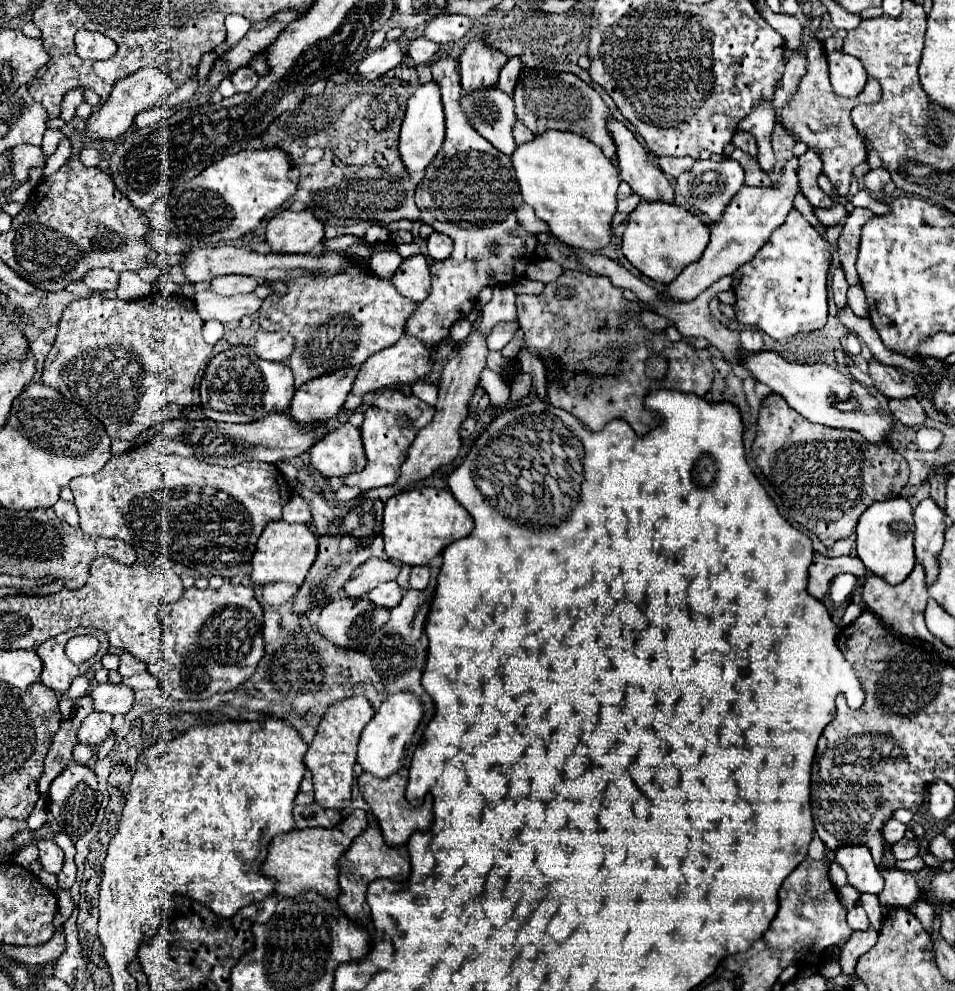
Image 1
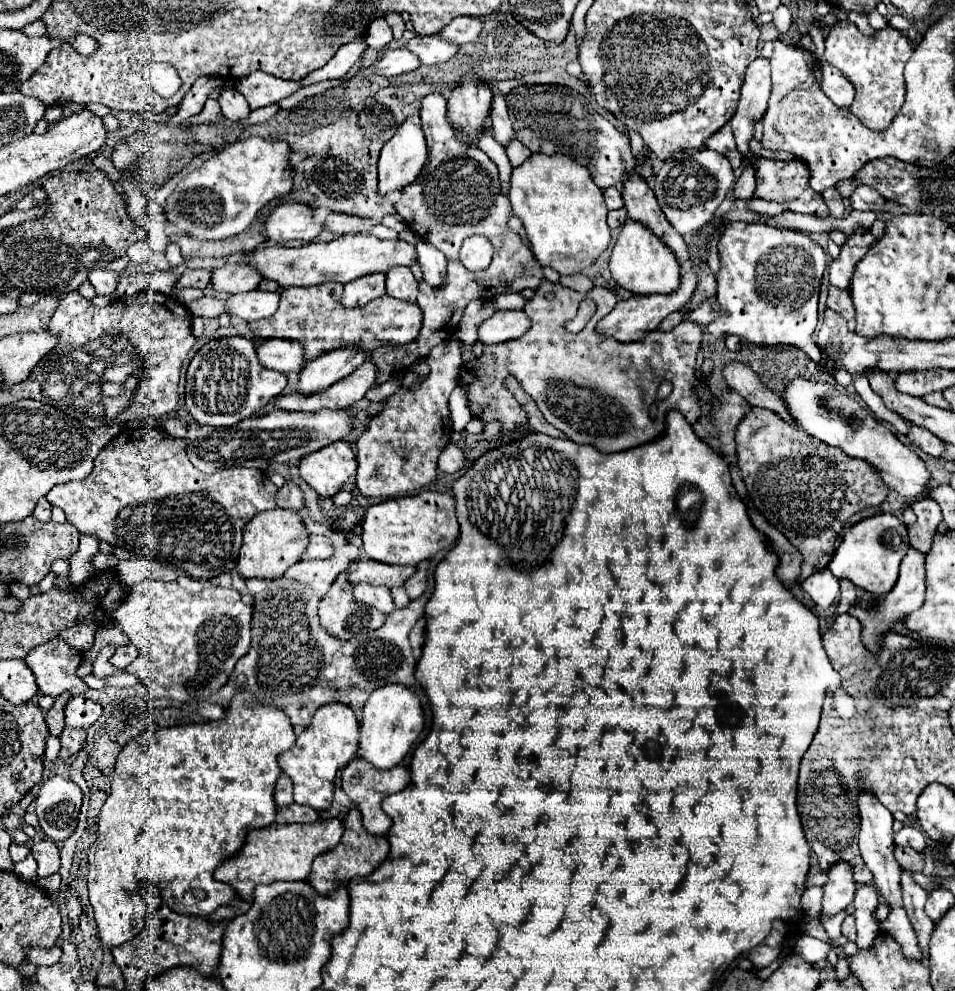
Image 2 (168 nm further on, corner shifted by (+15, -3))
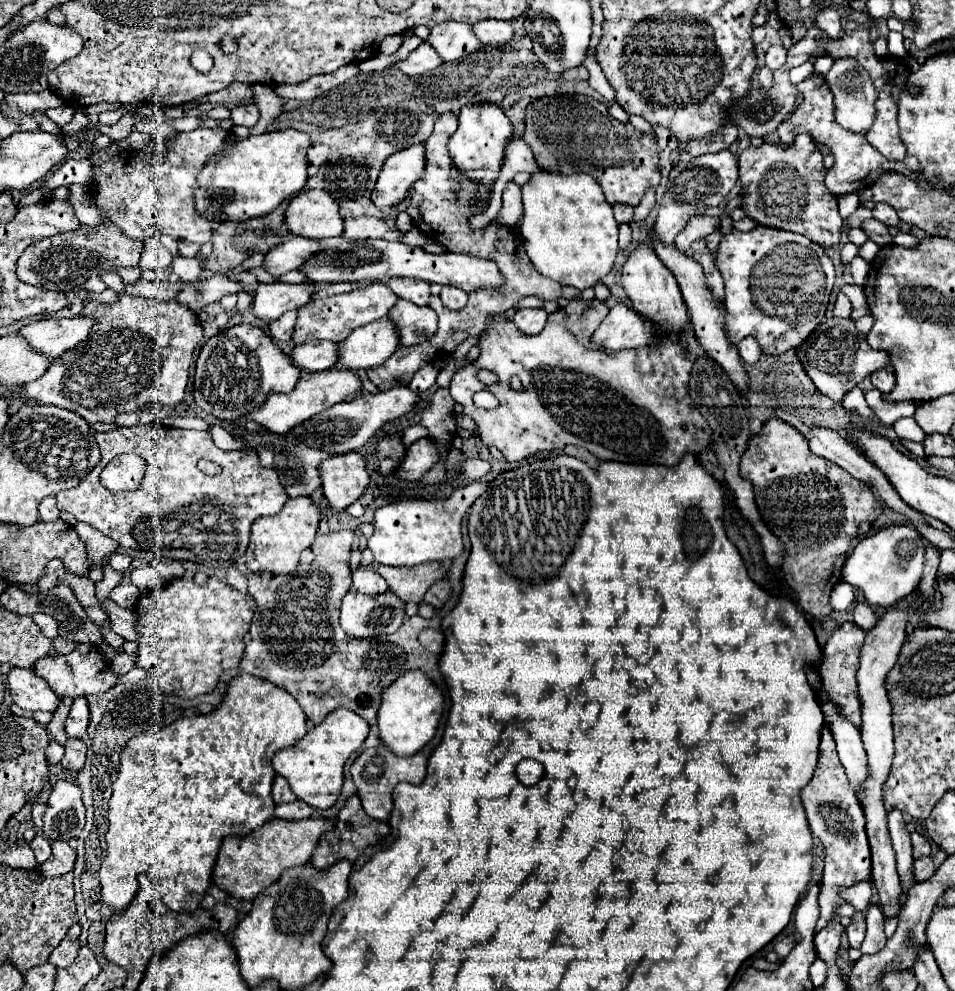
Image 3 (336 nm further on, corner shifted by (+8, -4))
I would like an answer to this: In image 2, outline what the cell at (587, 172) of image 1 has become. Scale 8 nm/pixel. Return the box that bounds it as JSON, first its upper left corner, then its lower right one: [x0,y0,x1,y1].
[509,153,611,275]

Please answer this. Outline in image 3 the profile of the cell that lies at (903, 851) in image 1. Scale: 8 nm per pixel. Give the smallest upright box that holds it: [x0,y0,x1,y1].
[912,856,934,882]

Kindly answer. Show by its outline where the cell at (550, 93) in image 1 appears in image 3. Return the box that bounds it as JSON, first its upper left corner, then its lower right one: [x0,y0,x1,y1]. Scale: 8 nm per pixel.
[524,96,660,206]

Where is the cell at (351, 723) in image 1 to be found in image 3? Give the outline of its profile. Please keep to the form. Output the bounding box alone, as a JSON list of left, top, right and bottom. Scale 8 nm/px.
[272,708,368,810]

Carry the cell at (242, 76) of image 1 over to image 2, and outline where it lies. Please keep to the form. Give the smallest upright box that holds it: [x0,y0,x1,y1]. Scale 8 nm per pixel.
[217,89,249,121]

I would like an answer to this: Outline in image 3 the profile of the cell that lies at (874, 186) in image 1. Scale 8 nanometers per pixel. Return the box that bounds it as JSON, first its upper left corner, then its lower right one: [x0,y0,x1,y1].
[872,202,900,226]

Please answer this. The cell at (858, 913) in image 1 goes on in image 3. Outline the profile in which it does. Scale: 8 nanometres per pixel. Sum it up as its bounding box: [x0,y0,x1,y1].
[846,912,866,948]

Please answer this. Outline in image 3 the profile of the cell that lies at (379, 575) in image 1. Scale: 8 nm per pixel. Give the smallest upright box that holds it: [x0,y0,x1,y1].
[374,562,448,604]

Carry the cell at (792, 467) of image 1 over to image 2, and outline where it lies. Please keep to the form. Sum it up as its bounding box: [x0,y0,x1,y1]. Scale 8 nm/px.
[735,407,891,581]

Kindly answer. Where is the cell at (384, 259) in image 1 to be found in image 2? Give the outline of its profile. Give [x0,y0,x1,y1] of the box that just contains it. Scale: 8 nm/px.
[341,275,385,307]

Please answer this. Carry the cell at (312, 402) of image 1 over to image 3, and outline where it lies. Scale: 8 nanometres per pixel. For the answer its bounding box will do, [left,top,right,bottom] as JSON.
[340,318,398,370]

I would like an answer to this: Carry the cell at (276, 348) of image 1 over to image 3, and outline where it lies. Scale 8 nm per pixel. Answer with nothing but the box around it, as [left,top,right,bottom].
[290,340,336,372]

